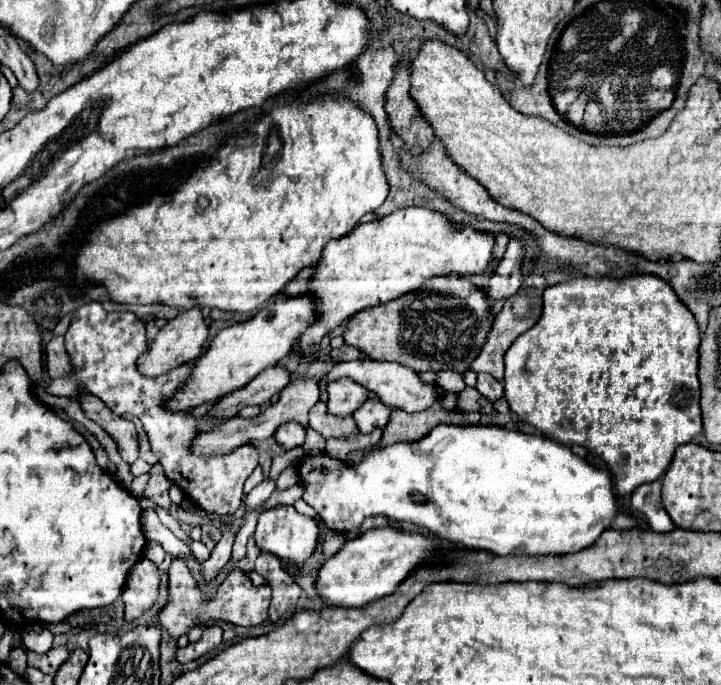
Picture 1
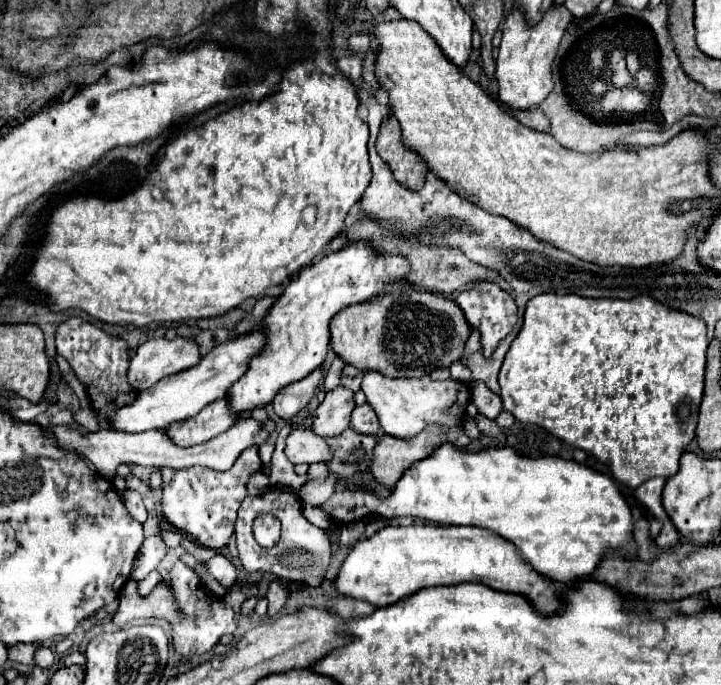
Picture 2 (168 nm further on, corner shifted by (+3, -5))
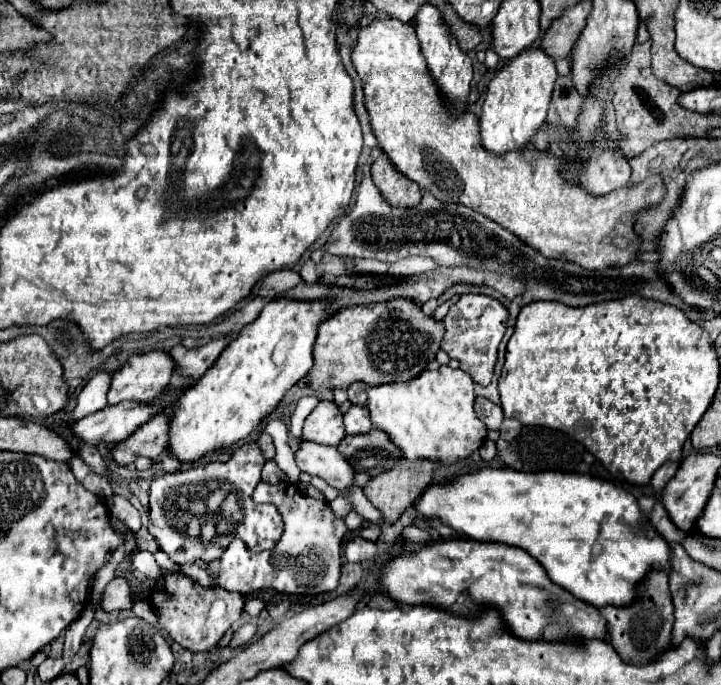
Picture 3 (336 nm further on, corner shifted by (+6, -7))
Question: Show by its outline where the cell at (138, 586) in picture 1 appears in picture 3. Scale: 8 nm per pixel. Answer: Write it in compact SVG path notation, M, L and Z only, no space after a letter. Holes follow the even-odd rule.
M168 575L160 579L152 593L152 605L158 615L158 623L166 629L176 643L194 653L210 651L222 639L222 635L240 619L244 599L236 591L226 591L220 585L202 587L186 575Z

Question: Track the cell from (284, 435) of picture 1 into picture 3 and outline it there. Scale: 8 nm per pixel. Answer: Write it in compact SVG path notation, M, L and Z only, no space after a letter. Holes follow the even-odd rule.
M302 441L300 449L296 451L296 463L298 463L300 471L304 471L308 475L316 475L340 491L340 499L332 501L330 507L336 515L346 517L346 513L352 509L352 503L346 499L346 491L350 487L354 487L356 471L342 457L342 453L330 445Z

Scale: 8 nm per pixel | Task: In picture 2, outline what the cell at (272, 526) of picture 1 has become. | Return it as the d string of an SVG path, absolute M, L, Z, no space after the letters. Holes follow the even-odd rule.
M269 489L267 493L259 497L247 497L239 507L235 533L237 533L239 557L247 571L267 571L285 581L301 581L307 585L319 585L323 581L325 569L331 559L331 543L323 529L311 525L303 517L301 507L299 507L299 497L293 491ZM263 513L269 513L281 521L281 539L271 549L261 547L253 537L253 521Z

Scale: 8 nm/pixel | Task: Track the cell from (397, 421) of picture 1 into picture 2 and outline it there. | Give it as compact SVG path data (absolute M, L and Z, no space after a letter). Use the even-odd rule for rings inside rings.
M429 425L425 427L417 437L411 437L411 439L399 439L399 437L393 437L393 435L387 435L383 433L379 439L377 439L377 445L373 449L373 461L371 461L371 471L373 475L377 477L379 483L383 483L385 487L393 487L395 481L399 481L401 473L415 461L427 457L437 445L445 443L445 441L451 441L455 443L457 447L467 447L471 443L471 439L465 435L465 431L461 427L445 427L445 425Z

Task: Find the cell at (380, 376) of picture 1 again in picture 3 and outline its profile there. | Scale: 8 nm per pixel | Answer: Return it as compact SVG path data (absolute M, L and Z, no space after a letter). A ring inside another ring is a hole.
M442 365L438 371L424 371L406 383L390 383L368 389L368 411L374 427L388 431L392 441L402 447L408 459L428 459L440 465L452 465L460 459L468 459L486 441L488 427L480 423L474 413L474 383L460 369L450 369Z

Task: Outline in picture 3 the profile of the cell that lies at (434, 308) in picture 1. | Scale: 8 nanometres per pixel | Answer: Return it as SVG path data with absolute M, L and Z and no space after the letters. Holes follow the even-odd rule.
M392 299L376 305L356 305L342 309L322 321L314 341L314 365L306 375L306 385L314 393L326 389L346 391L352 383L362 381L378 387L418 377L434 361L442 339L442 321L428 317L408 299Z

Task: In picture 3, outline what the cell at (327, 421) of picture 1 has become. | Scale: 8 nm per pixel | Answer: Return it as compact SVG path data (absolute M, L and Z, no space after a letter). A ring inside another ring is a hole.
M372 429L364 435L346 435L338 445L338 451L352 463L352 467L374 475L390 471L402 457L400 447L396 447L390 435L382 429Z

